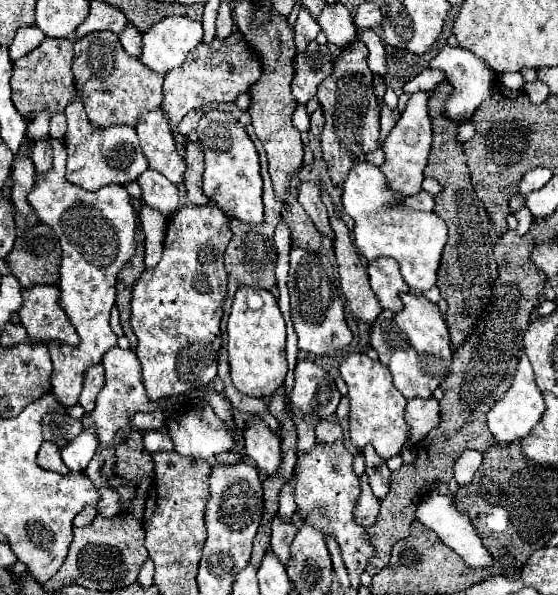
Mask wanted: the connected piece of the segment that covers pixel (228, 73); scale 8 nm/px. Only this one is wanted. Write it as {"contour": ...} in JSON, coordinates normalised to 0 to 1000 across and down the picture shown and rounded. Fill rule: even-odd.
{"contour":[[[421,52],[407,66],[382,66],[378,76],[353,76],[332,99],[328,113],[321,119],[306,119],[296,126],[292,139],[292,170],[289,170],[289,190],[303,200],[303,210],[321,210],[324,200],[349,180],[364,180],[375,173],[407,173],[421,170],[432,156],[446,153],[453,139],[468,129],[471,113],[464,103],[461,86],[450,86],[432,52]],[[317,139],[328,153],[328,160],[317,160]]]}

